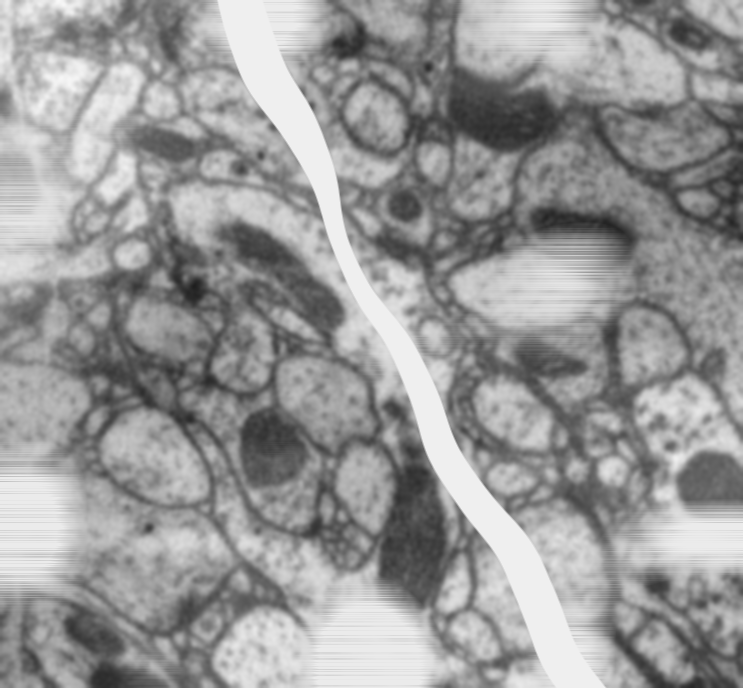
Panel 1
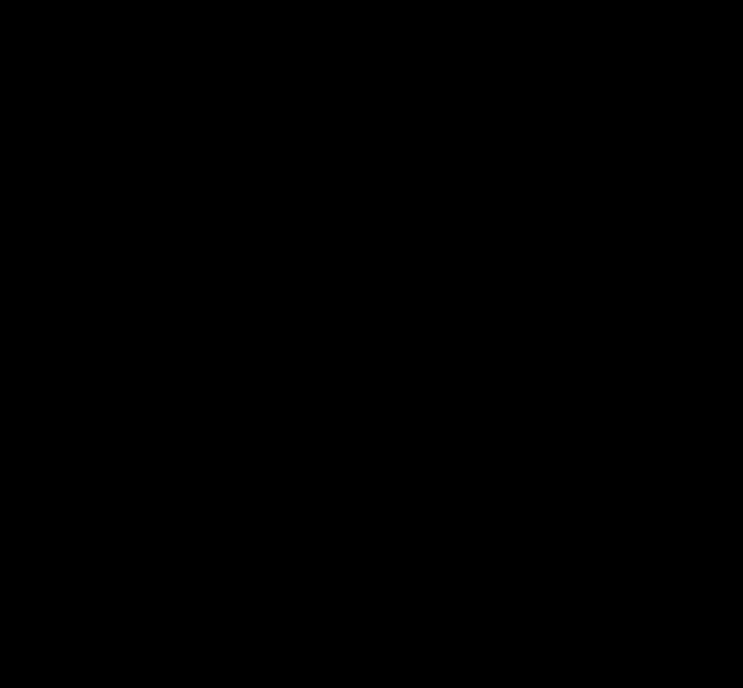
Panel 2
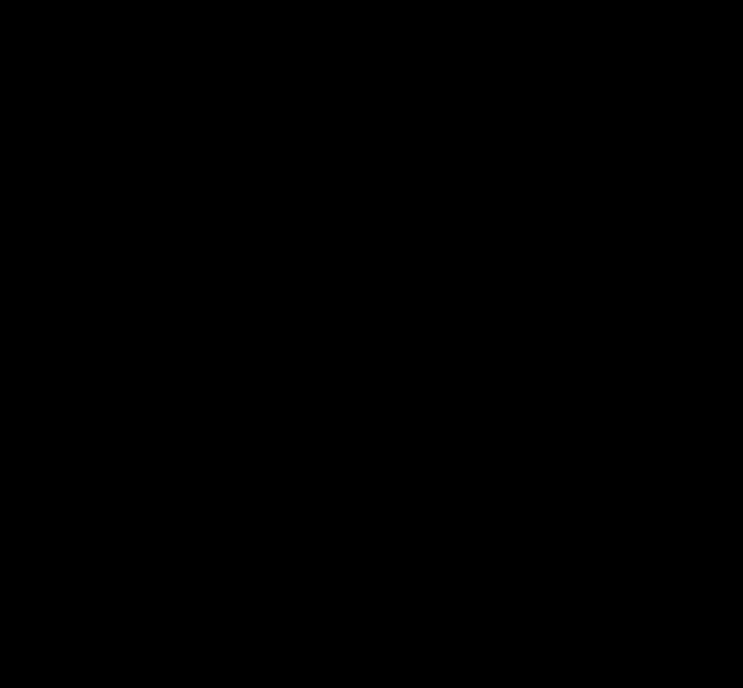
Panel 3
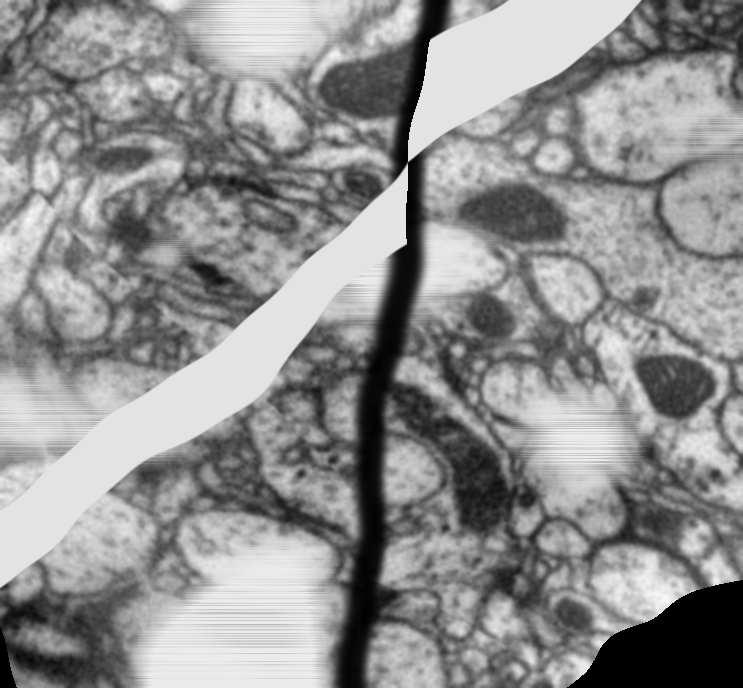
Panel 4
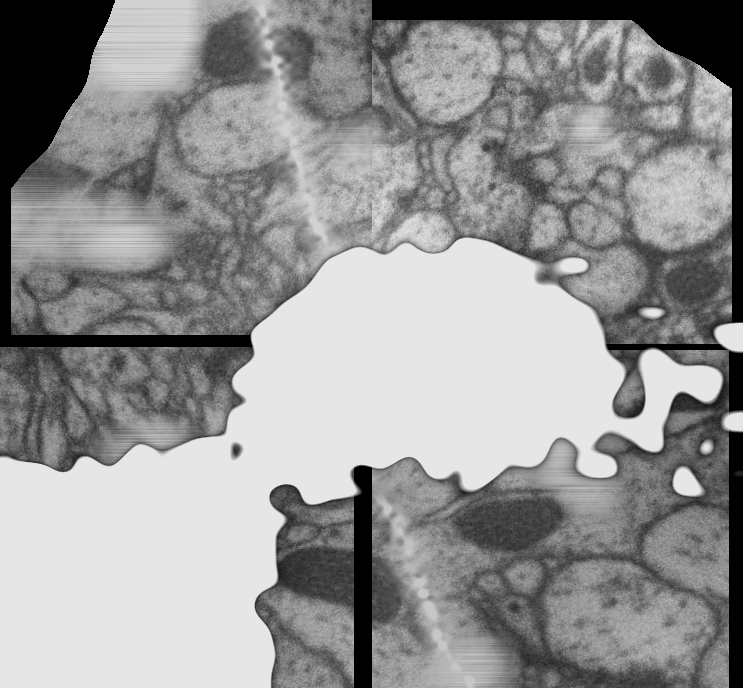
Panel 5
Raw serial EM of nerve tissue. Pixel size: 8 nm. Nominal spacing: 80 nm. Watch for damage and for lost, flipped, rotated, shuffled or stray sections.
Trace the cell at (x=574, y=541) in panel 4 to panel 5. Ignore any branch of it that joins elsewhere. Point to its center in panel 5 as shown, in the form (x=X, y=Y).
(x=593, y=227)

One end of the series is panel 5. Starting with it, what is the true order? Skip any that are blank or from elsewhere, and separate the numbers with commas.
5, 4, 1

